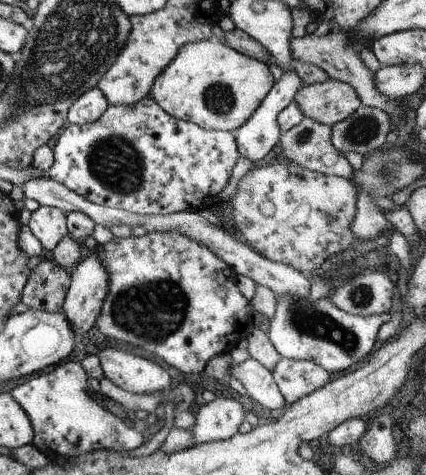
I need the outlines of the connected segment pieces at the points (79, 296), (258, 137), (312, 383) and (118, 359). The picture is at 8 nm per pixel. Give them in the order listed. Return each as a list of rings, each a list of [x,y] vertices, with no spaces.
[[[95,253],[85,256],[74,267],[61,311],[71,324],[77,341],[94,325],[101,302],[107,296],[109,276]]]
[[[290,67],[284,68],[283,74],[281,74],[278,80],[273,82],[269,92],[265,94],[255,112],[249,117],[249,120],[233,132],[239,156],[249,159],[251,162],[257,162],[269,150],[272,150],[281,134],[279,126],[277,126],[277,114],[293,101],[293,96],[295,96],[297,89],[302,86],[303,82],[299,76]]]
[[[280,358],[273,368],[272,377],[281,398],[288,405],[325,386],[329,373],[309,360]]]
[[[105,347],[96,355],[103,377],[121,390],[135,394],[157,394],[173,383],[159,364],[135,354]]]

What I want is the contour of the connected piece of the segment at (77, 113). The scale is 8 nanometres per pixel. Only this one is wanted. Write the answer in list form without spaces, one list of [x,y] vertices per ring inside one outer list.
[[[95,86],[73,101],[73,104],[67,109],[66,122],[79,126],[95,122],[107,107],[105,97]]]

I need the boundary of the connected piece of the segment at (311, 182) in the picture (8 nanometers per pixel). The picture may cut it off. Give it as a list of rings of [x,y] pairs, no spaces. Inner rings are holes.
[[[275,162],[243,174],[228,201],[233,224],[251,249],[308,275],[327,258],[357,246],[359,239],[349,230],[356,194],[357,188],[346,177],[313,172],[293,162]]]

